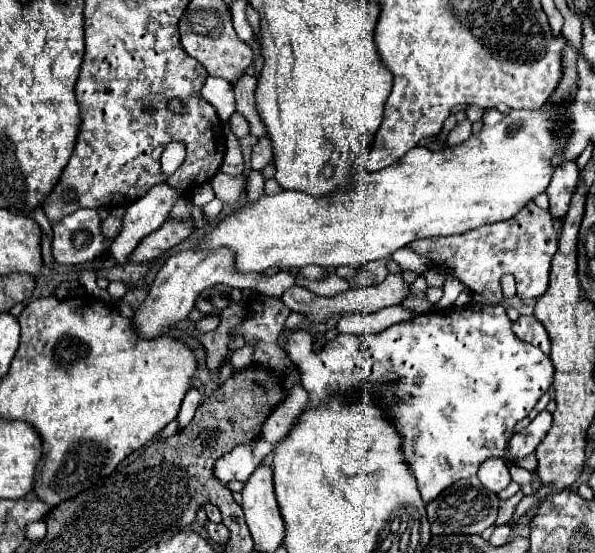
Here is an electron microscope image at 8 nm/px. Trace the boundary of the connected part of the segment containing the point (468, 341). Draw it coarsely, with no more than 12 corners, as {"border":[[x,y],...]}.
{"border":[[470,301],[286,355],[310,405],[372,399],[426,505],[504,457],[554,377]]}

